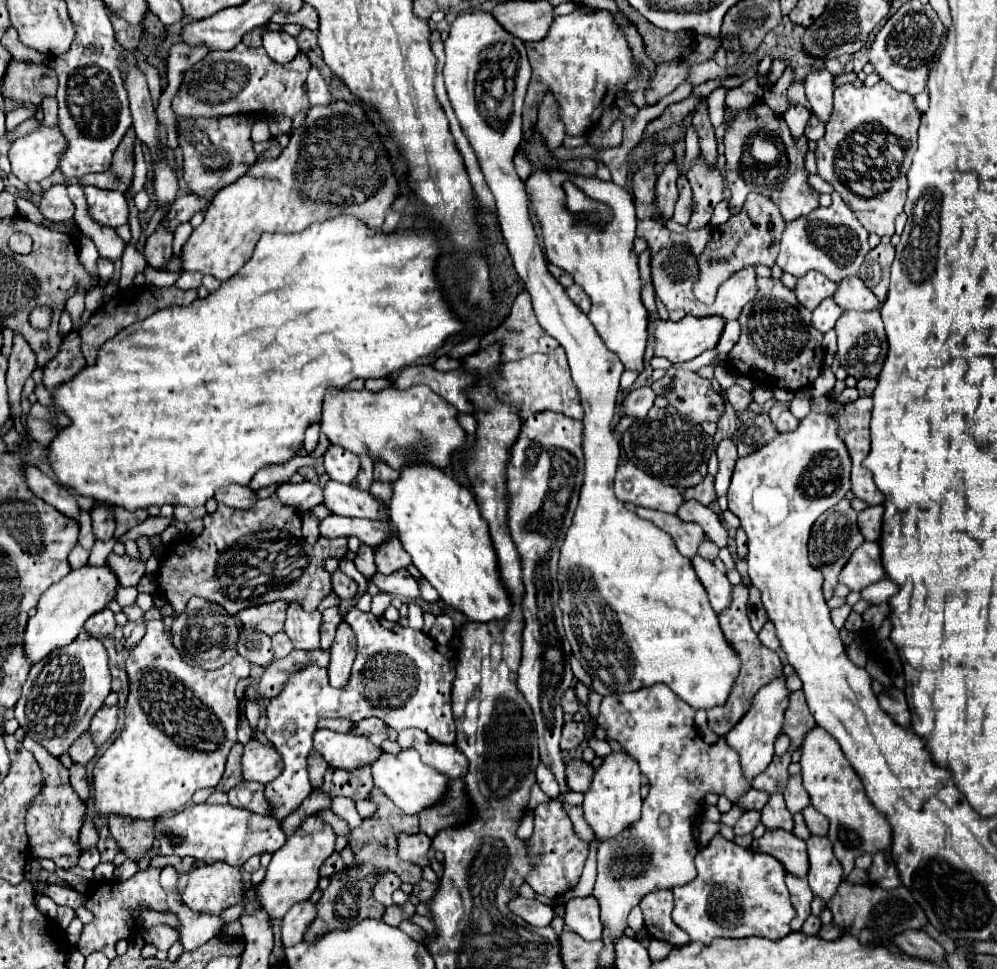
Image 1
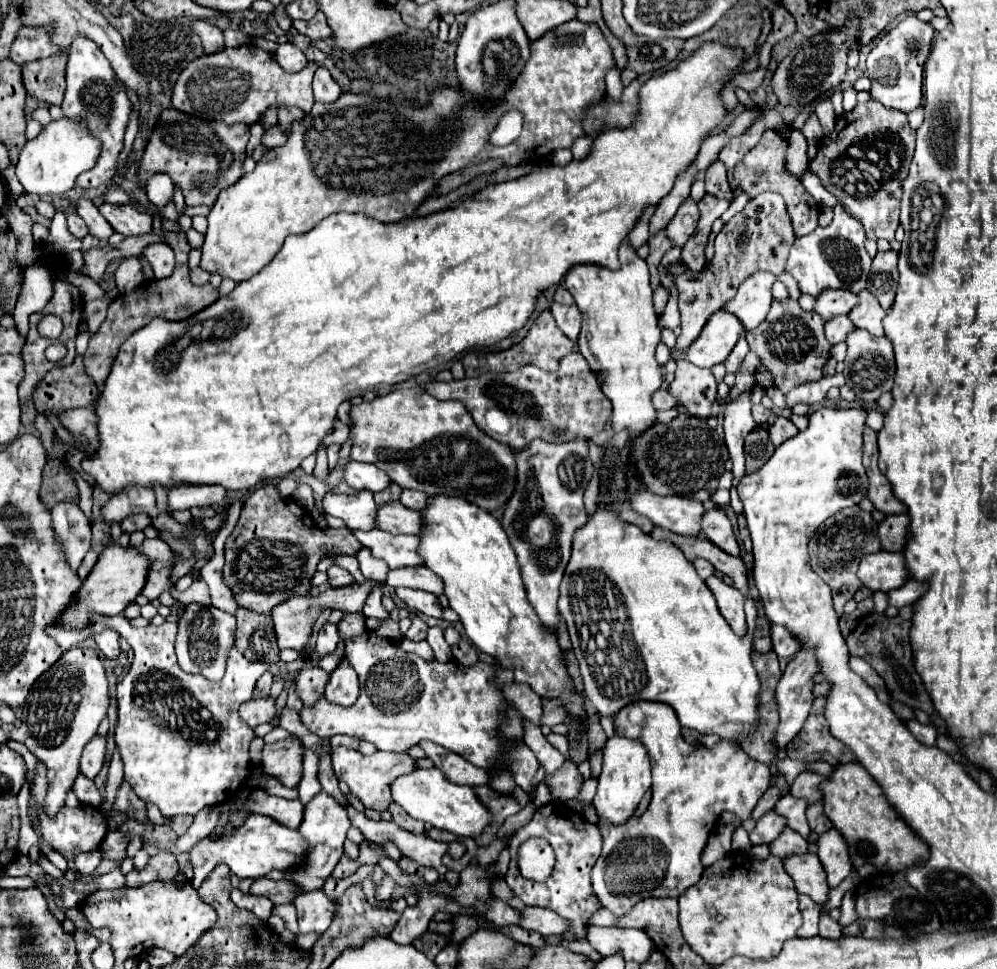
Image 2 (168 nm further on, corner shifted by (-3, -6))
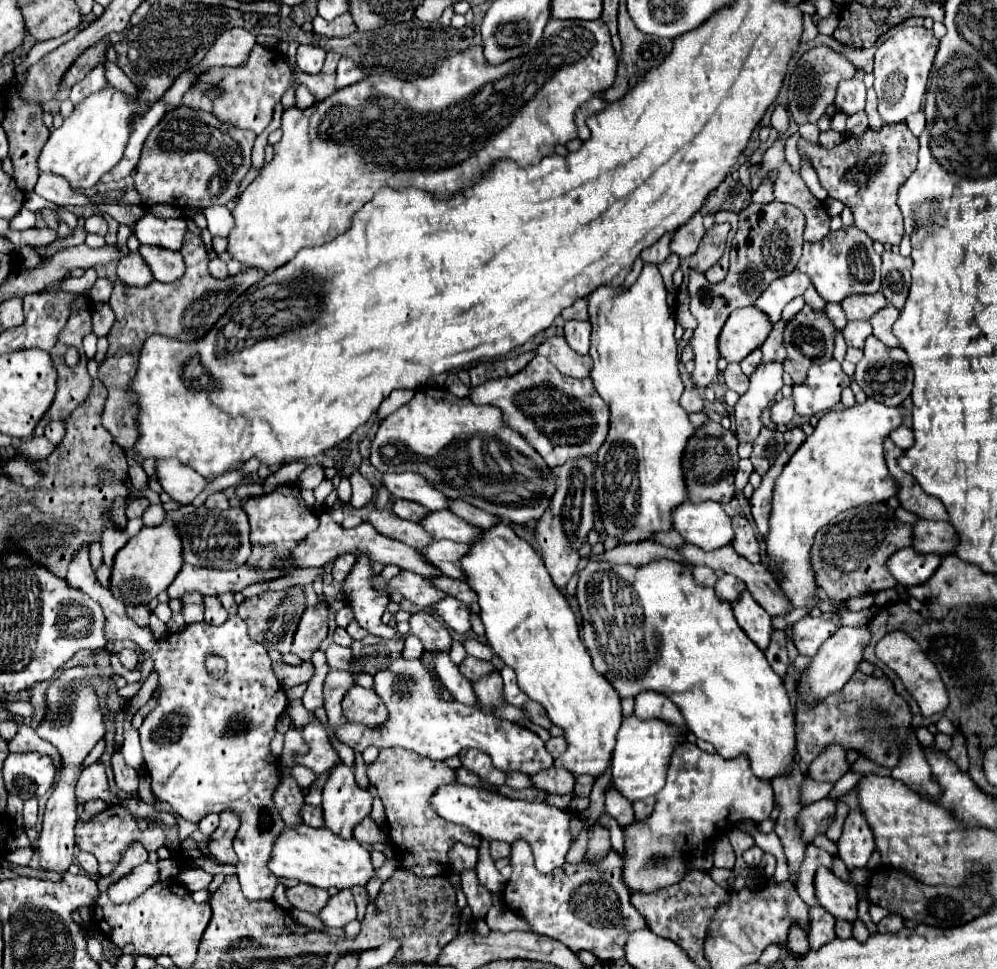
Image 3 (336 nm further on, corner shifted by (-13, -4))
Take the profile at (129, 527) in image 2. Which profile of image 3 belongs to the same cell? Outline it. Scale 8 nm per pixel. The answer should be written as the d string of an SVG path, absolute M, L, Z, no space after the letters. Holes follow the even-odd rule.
M139 496L139 498L133 498L127 506L127 518L141 518L143 510L149 506L149 500L145 496Z

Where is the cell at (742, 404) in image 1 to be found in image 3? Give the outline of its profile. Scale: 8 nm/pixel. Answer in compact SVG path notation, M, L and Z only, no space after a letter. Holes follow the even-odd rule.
M783 398L781 402L773 404L771 408L771 420L775 424L789 424L795 416L795 404L793 404L793 398Z

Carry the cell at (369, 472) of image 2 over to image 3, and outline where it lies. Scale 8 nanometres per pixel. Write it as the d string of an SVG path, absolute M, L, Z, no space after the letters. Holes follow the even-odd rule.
M403 472L403 474L385 474L383 476L385 488L403 500L417 502L425 506L427 510L449 510L451 498L437 490L431 482L427 482L423 476L413 474L413 472Z

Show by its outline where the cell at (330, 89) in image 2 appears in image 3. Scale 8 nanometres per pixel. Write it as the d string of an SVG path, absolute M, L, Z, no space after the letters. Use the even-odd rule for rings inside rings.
M341 58L337 66L337 88L351 86L363 78L365 78L365 72L361 64L357 64L353 58Z

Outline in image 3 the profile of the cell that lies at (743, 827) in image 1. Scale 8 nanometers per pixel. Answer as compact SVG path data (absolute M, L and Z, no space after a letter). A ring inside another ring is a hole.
M823 798L801 810L799 824L801 824L801 834L805 842L811 842L817 834L825 834L829 830L831 818L835 816L835 806L837 806L837 800Z

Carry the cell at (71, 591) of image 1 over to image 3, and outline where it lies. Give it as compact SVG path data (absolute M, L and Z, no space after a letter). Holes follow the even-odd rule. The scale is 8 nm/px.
M167 518L159 526L143 526L139 534L135 534L115 556L115 566L111 572L111 592L117 594L117 598L125 604L149 604L153 598L157 598L159 592L167 590L171 584L171 578L179 574L183 566L183 546L179 542L179 530L175 530L175 522L167 522Z

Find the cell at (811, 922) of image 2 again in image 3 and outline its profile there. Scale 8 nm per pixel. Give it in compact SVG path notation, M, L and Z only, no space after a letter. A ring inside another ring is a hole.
M815 906L809 910L809 944L811 948L819 948L827 942L831 942L831 938L835 938L835 918L831 914L827 914L827 910L823 910L821 906Z

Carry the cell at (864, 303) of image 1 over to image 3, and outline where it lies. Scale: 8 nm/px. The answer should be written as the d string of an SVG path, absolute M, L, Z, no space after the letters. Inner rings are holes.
M887 306L883 310L879 310L873 318L871 318L871 324L873 324L873 336L879 338L883 344L887 344L889 348L897 348L899 346L899 340L893 336L891 332L891 326L895 324L895 320L899 318L899 310L895 306Z

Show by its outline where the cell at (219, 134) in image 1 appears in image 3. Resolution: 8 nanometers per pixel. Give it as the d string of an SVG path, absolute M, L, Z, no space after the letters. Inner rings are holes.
M187 106L167 112L149 132L137 164L135 188L141 196L141 206L171 204L175 208L203 210L213 204L227 204L237 196L239 182L251 168L253 142L255 132L229 126L213 114Z

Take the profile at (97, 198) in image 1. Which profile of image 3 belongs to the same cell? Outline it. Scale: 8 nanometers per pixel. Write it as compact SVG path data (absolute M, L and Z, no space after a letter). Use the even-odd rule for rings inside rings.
M145 214L135 224L135 236L141 244L161 246L173 252L179 252L183 246L183 238L187 234L187 222L183 218L163 220L153 214Z

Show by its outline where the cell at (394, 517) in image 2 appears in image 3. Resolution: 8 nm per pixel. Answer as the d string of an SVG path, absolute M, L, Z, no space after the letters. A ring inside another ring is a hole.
M451 510L431 512L421 524L437 540L445 538L445 540L453 540L453 542L471 544L471 542L479 542L479 538L483 538L483 530L479 526L471 526L469 522L463 522L459 516L451 514Z

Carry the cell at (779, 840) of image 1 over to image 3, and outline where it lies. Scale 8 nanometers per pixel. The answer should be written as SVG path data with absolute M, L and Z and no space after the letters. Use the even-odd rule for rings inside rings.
M819 868L815 876L815 892L819 904L835 918L857 920L857 890L853 884L839 880L831 870Z

